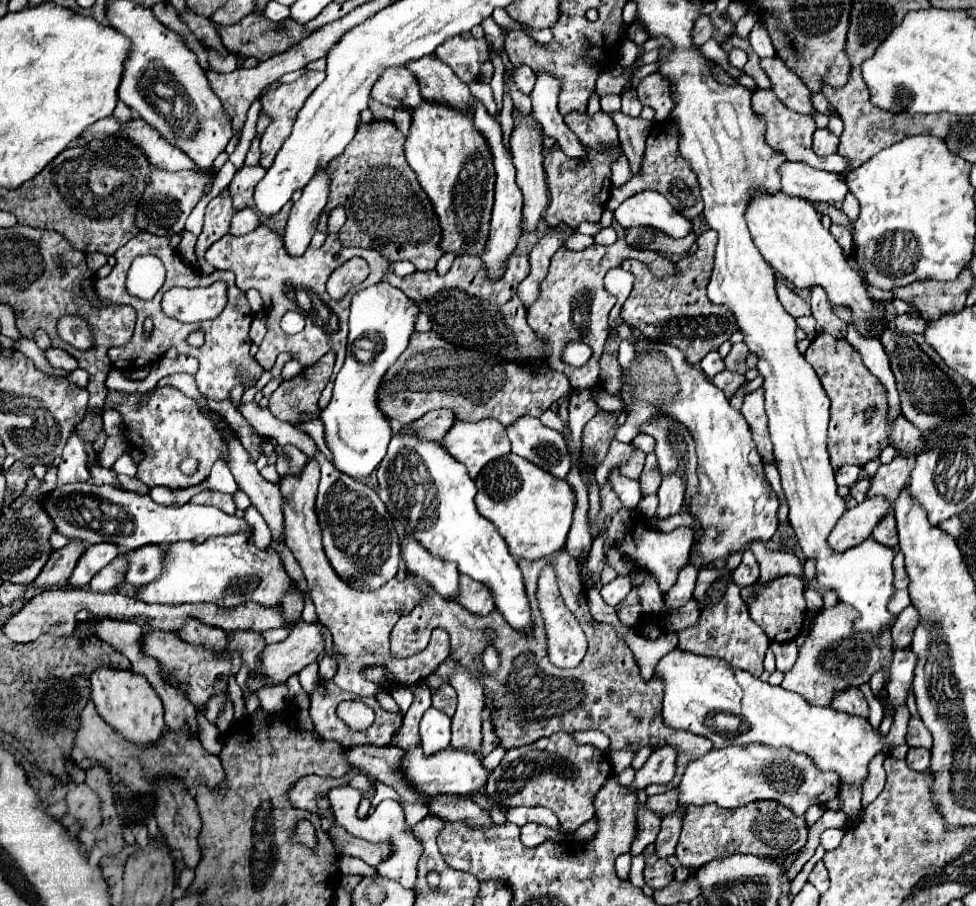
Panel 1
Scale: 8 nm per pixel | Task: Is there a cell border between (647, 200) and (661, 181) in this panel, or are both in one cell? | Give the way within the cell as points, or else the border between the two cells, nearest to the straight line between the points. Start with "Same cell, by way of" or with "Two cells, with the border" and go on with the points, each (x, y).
Two cells, with the border (614, 210), (628, 197), (641, 192), (642, 189), (655, 190), (655, 192), (661, 193), (678, 213), (683, 214), (685, 218), (689, 218), (692, 221)

